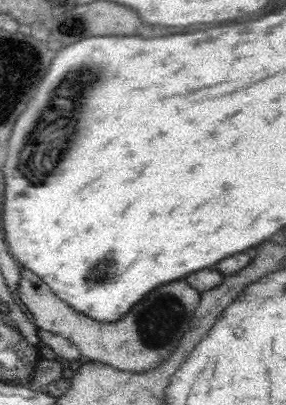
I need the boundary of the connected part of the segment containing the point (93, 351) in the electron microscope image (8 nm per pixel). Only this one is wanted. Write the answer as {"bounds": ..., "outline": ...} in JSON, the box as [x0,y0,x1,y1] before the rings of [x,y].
{"bounds":[16,268,201,372],"outline":[[[19,268],[20,280],[16,291],[22,304],[34,318],[36,328],[50,331],[73,342],[79,353],[90,361],[109,364],[118,370],[140,372],[152,368],[166,360],[174,346],[180,342],[178,336],[188,332],[194,312],[200,304],[201,292],[192,288],[184,278],[160,284],[154,291],[148,292],[132,312],[124,314],[124,320],[114,323],[101,323],[65,303],[39,276]]]}

